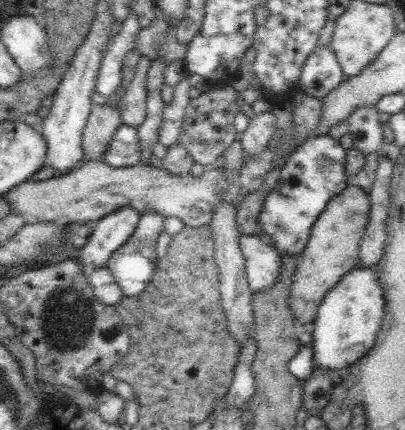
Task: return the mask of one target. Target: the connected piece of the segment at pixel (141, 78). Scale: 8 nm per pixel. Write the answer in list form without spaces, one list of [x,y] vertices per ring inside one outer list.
[[[140,56],[135,78],[126,88],[126,93],[118,102],[118,109],[122,121],[129,126],[138,127],[146,118],[147,72],[151,60],[146,56]]]

